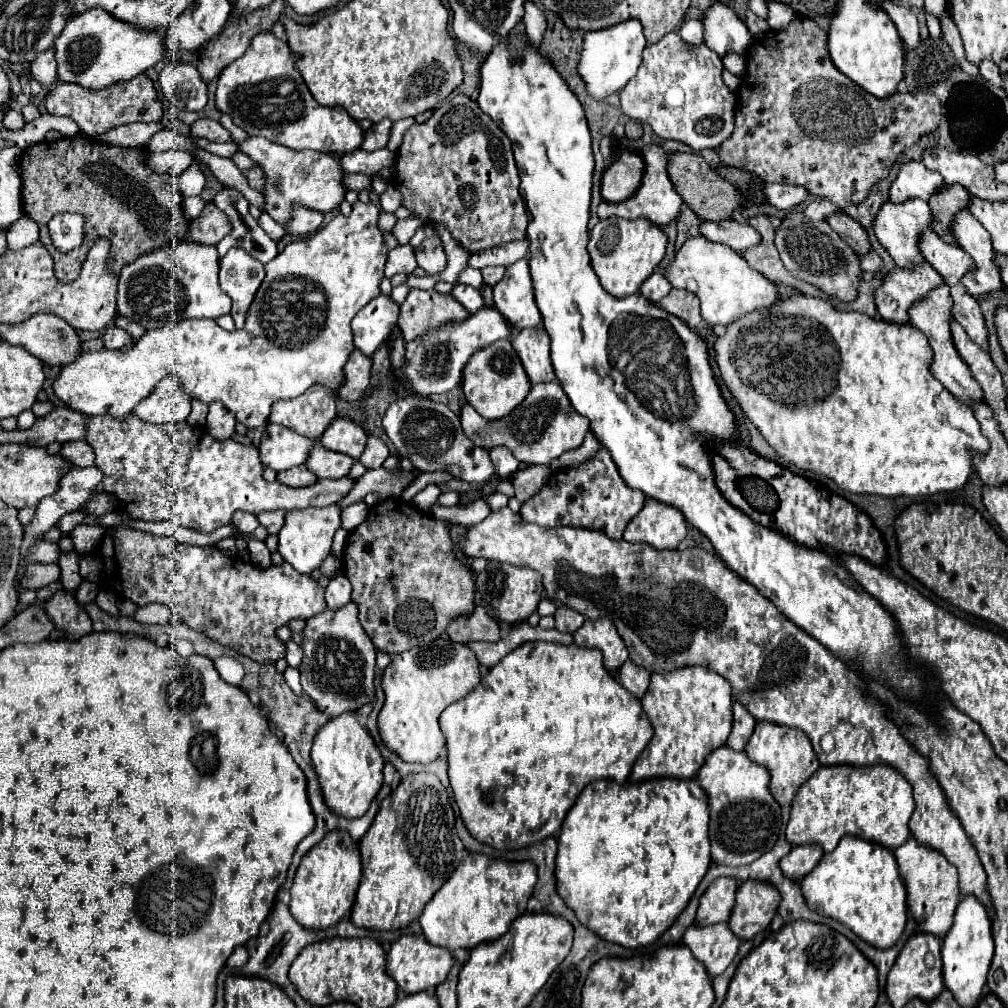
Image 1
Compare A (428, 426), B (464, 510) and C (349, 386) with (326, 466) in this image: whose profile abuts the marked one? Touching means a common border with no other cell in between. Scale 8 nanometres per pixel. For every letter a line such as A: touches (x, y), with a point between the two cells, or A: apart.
A: apart
B: apart
C: apart

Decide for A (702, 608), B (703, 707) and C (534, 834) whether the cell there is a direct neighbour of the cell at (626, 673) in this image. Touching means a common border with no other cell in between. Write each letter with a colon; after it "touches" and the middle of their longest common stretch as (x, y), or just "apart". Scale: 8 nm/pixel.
A: touches (639, 665)
B: touches (647, 686)
C: touches (627, 690)

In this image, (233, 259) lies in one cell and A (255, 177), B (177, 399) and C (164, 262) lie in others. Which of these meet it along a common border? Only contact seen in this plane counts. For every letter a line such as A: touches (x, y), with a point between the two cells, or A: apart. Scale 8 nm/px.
A: apart
B: apart
C: touches (222, 289)

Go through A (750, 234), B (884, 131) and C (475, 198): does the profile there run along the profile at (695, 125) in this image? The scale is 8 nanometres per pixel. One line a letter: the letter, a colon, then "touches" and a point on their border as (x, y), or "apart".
A: apart
B: touches (734, 123)
C: apart

